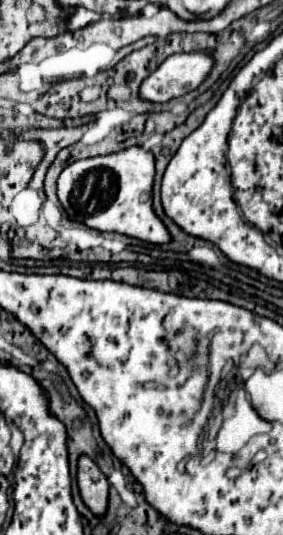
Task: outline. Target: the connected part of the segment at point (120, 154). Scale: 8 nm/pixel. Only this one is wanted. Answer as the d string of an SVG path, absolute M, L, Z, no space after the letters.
M129 147L129 149L109 153L103 157L91 157L91 159L81 159L81 161L71 163L59 175L57 195L67 215L73 221L81 221L87 227L97 229L97 231L115 231L115 233L123 233L147 243L163 245L171 241L171 233L153 211L153 197L151 197L153 179L155 179L155 155L143 147Z

